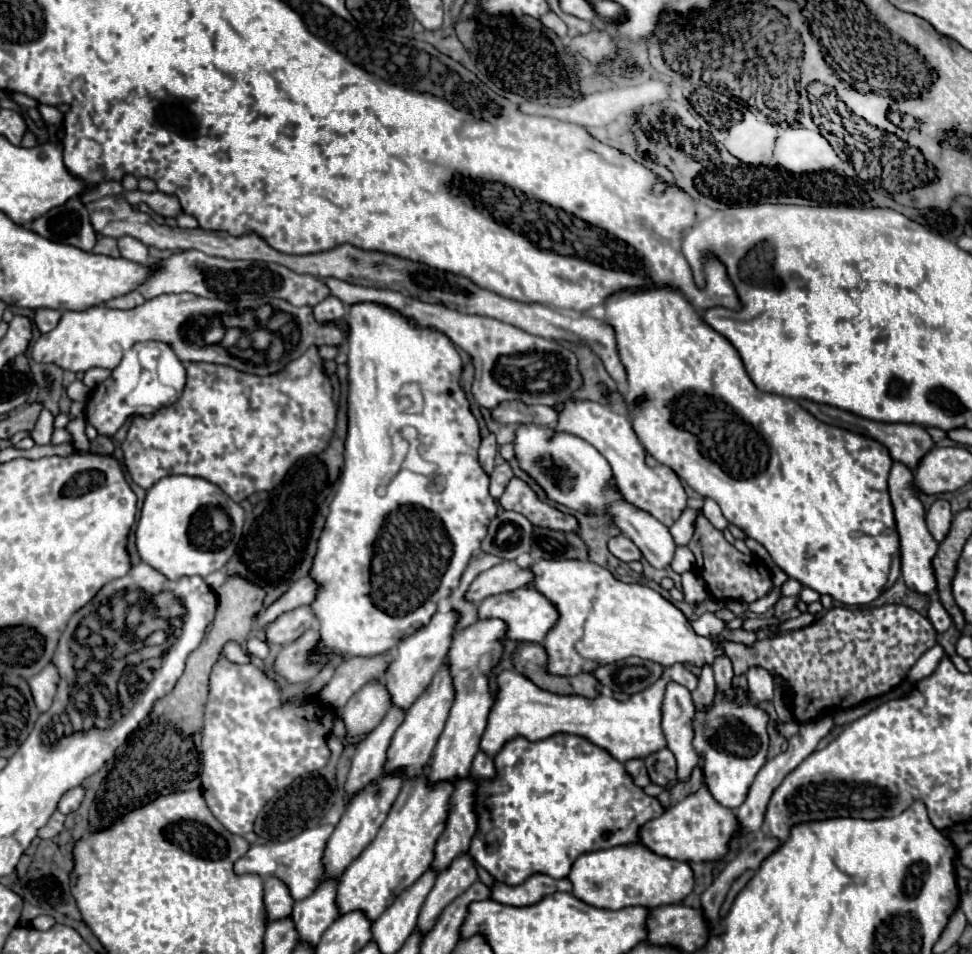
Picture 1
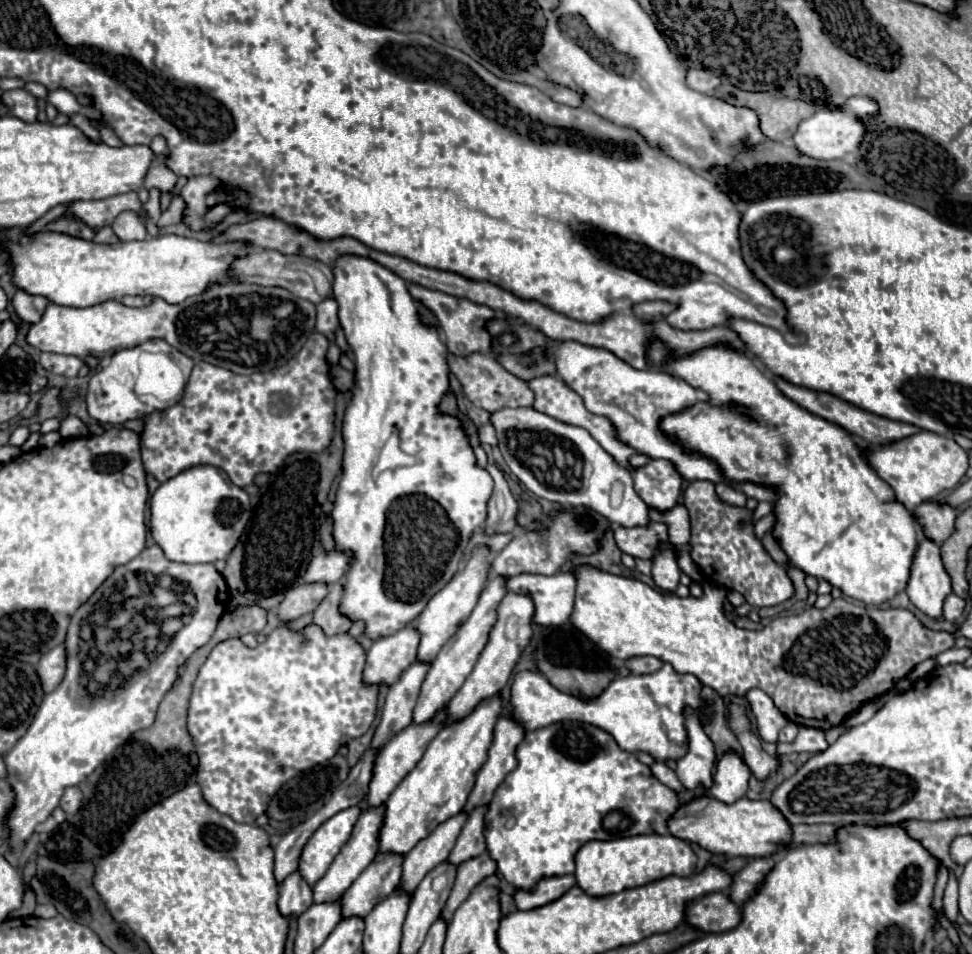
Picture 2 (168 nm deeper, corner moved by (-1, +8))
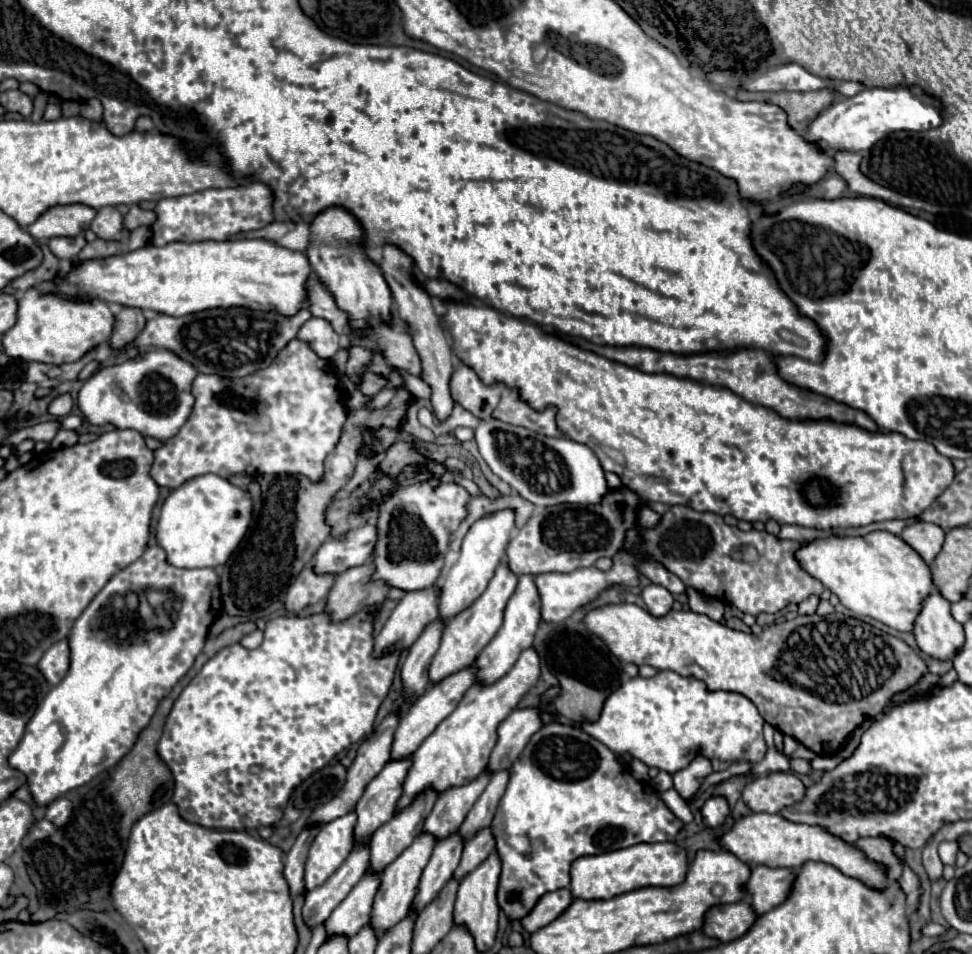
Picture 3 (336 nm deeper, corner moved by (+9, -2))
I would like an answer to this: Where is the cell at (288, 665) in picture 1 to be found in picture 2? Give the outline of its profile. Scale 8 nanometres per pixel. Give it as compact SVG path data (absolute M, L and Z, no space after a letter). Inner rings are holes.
M343 582L331 584L329 594L325 596L325 600L317 606L317 610L313 614L315 616L313 622L319 624L325 630L325 634L341 634L353 626L353 620L347 618L345 614L341 614L341 610L339 610L341 596L343 596Z

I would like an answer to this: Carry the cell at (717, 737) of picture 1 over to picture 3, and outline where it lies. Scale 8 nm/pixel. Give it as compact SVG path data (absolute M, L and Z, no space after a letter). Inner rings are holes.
M711 796L703 804L701 814L703 814L703 820L707 822L709 828L717 828L719 824L725 822L725 818L729 814L729 802L727 802L727 798L723 798L723 796Z

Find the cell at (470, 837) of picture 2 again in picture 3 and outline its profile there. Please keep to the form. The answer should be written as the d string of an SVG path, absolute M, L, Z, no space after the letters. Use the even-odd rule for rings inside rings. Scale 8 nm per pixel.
M497 772L491 776L487 788L483 790L479 800L475 802L475 806L467 814L465 822L461 824L461 832L465 832L465 842L469 840L469 836L473 836L473 832L479 832L481 828L489 828L495 808L505 792L507 782L509 782L509 772Z

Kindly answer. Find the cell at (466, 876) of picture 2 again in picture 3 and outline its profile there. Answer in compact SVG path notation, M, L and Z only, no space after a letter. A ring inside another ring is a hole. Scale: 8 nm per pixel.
M489 828L481 830L479 834L475 834L471 840L465 842L465 848L463 848L463 856L461 856L461 862L453 874L455 880L463 880L469 872L473 872L473 868L477 868L477 864L485 862L489 852L495 848L495 840L493 840L493 834Z

